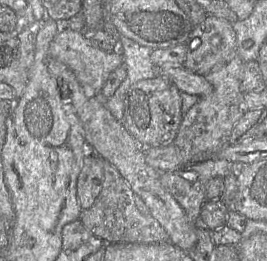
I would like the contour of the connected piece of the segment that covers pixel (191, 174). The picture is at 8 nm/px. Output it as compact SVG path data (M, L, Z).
M217 157L160 173L163 187L184 209L192 223L200 223L201 208L206 201L206 186L216 177L236 174L237 165Z

